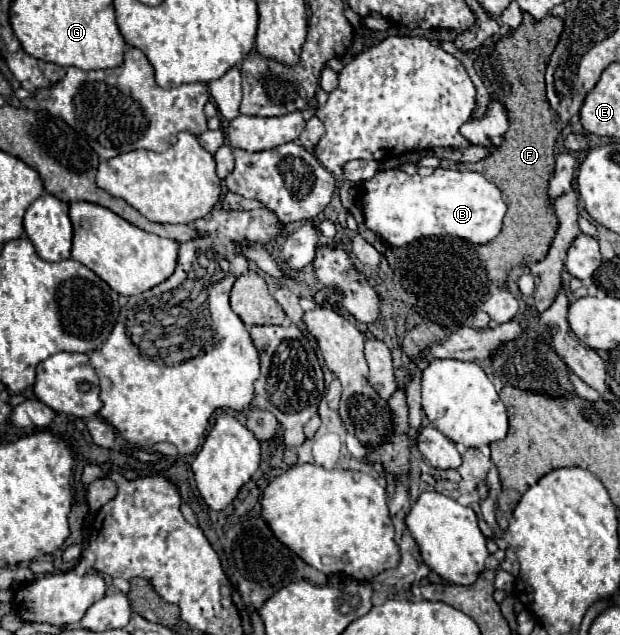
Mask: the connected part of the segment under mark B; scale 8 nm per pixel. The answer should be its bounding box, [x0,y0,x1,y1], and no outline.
[360,169,506,247]

